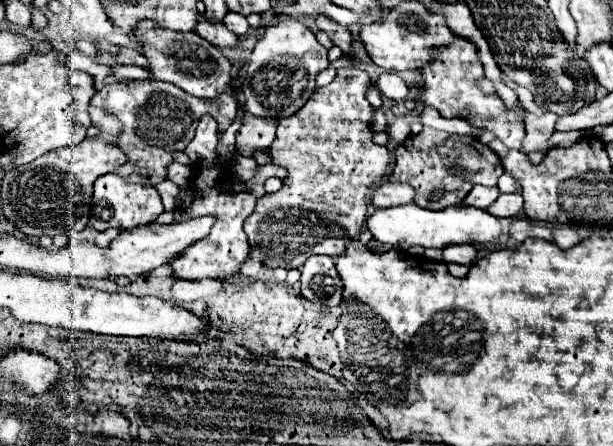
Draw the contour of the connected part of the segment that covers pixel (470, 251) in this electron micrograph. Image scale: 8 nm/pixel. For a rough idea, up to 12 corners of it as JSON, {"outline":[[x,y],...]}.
{"outline":[[446,246],[444,262],[472,266],[476,262],[474,246]]}

